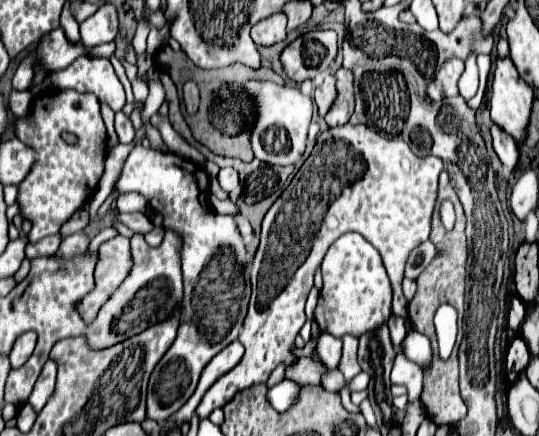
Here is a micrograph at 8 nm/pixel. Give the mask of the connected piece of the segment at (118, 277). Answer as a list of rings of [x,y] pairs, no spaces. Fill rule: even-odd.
[[[116,235],[108,239],[98,249],[98,261],[94,269],[96,285],[84,297],[84,301],[76,303],[76,311],[86,323],[92,323],[100,311],[100,307],[112,297],[112,293],[120,287],[120,283],[132,271],[132,253],[130,239],[124,235]]]

